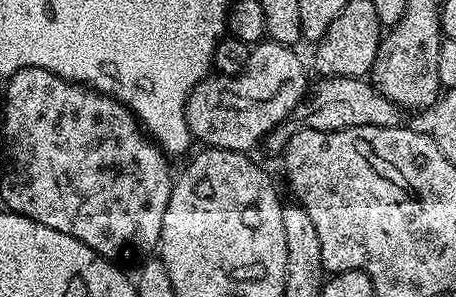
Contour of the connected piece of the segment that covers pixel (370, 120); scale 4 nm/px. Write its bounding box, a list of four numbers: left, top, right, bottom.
[293,78,401,130]

